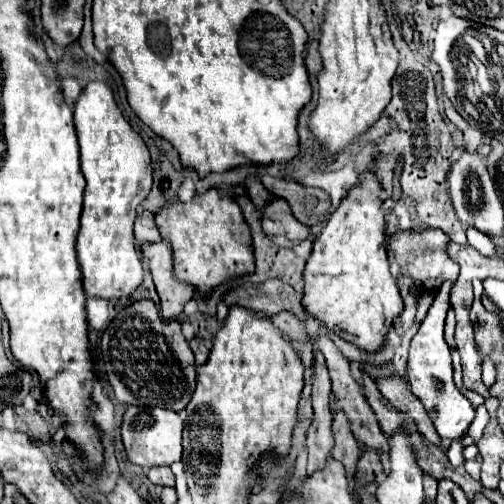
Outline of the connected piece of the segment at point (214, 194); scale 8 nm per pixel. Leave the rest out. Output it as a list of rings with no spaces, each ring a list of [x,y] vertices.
[[[215,188],[193,196],[189,202],[169,202],[155,214],[155,222],[161,236],[169,240],[173,248],[175,276],[181,282],[193,284],[201,294],[211,292],[227,278],[255,270],[251,234],[241,208],[233,198],[219,194]]]

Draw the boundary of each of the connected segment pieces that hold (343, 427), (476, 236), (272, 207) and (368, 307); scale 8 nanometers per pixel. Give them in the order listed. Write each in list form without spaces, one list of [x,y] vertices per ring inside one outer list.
[[[343,410],[335,412],[333,418],[333,436],[335,436],[335,448],[333,448],[333,456],[343,462],[347,474],[349,474],[349,482],[353,484],[353,474],[355,474],[355,466],[359,460],[359,444],[351,432],[351,422],[347,420],[347,416],[343,414]]]
[[[467,228],[466,236],[469,244],[475,250],[479,250],[483,256],[493,256],[495,254],[495,244],[491,242],[491,238],[483,236],[483,232],[479,232],[477,228]]]
[[[271,198],[265,204],[261,212],[261,224],[265,234],[279,234],[289,240],[303,240],[311,234],[311,230],[305,224],[295,220],[289,204],[283,198]]]
[[[367,170],[363,172],[363,178],[359,180],[359,184],[349,190],[349,194],[337,206],[337,210],[329,216],[325,228],[321,230],[321,234],[317,236],[313,244],[313,254],[307,260],[305,274],[303,274],[305,278],[303,306],[307,306],[311,316],[321,320],[329,328],[351,334],[353,338],[347,338],[347,340],[351,340],[353,344],[369,352],[381,346],[393,318],[399,316],[399,312],[403,312],[403,298],[399,294],[397,280],[389,272],[385,230],[387,230],[387,220],[385,220],[383,200],[381,200],[381,182],[371,170]]]

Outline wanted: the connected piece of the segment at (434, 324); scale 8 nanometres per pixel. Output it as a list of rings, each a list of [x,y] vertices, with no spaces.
[[[447,280],[441,284],[441,288],[435,294],[435,300],[425,316],[425,320],[419,326],[419,332],[413,336],[411,340],[411,348],[409,348],[409,362],[407,362],[407,372],[409,372],[409,386],[411,392],[421,400],[421,404],[425,406],[429,418],[435,424],[435,430],[441,438],[461,438],[463,432],[469,428],[475,410],[471,406],[471,402],[461,394],[461,390],[455,386],[453,382],[453,364],[451,364],[451,354],[449,354],[449,346],[445,342],[443,336],[443,324],[445,324],[445,314],[449,308],[449,292],[453,288],[455,282]]]

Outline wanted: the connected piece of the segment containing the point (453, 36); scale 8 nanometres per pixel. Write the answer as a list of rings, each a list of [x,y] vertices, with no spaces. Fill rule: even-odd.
[[[451,16],[447,20],[441,20],[437,26],[435,50],[433,50],[433,60],[439,64],[441,74],[443,74],[445,94],[453,102],[457,112],[461,112],[461,114],[463,114],[463,106],[461,106],[461,98],[459,98],[459,76],[457,76],[457,68],[451,58],[451,52],[453,52],[453,44],[457,42],[457,38],[469,28],[480,29],[481,24],[459,18],[459,16]]]

